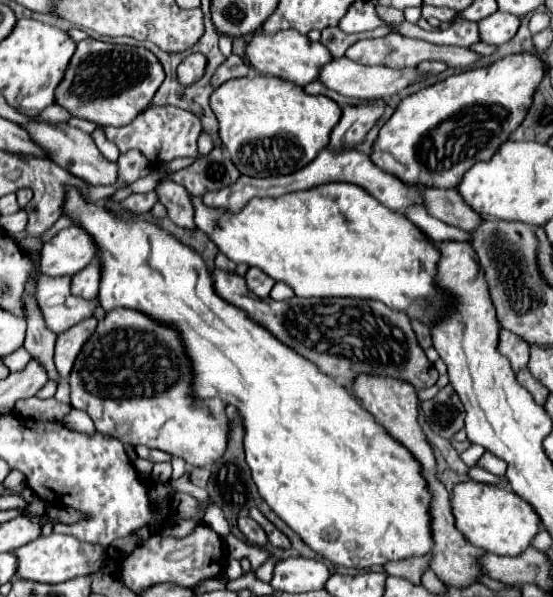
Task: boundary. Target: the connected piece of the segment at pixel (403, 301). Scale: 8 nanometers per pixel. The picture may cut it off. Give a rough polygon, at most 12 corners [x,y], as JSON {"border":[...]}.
{"border":[[365,189],[193,197],[235,263],[297,297],[369,297],[433,323],[437,249]]}

